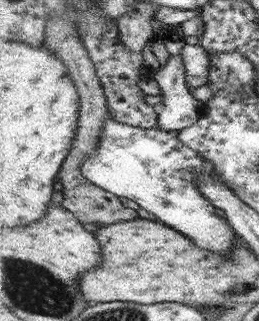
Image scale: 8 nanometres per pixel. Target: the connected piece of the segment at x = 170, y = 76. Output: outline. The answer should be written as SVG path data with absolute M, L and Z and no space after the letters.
M175 29L170 33L170 37L166 40L166 46L170 52L171 58L167 65L163 67L157 75L154 77L160 85L163 92L163 103L158 106L158 112L160 117L160 129L164 131L182 131L186 128L192 127L197 124L198 120L202 118L205 104L202 100L198 100L187 83L187 71L186 63L184 63L184 57L182 57L182 51L186 48L188 42L186 42L186 36L182 31Z

